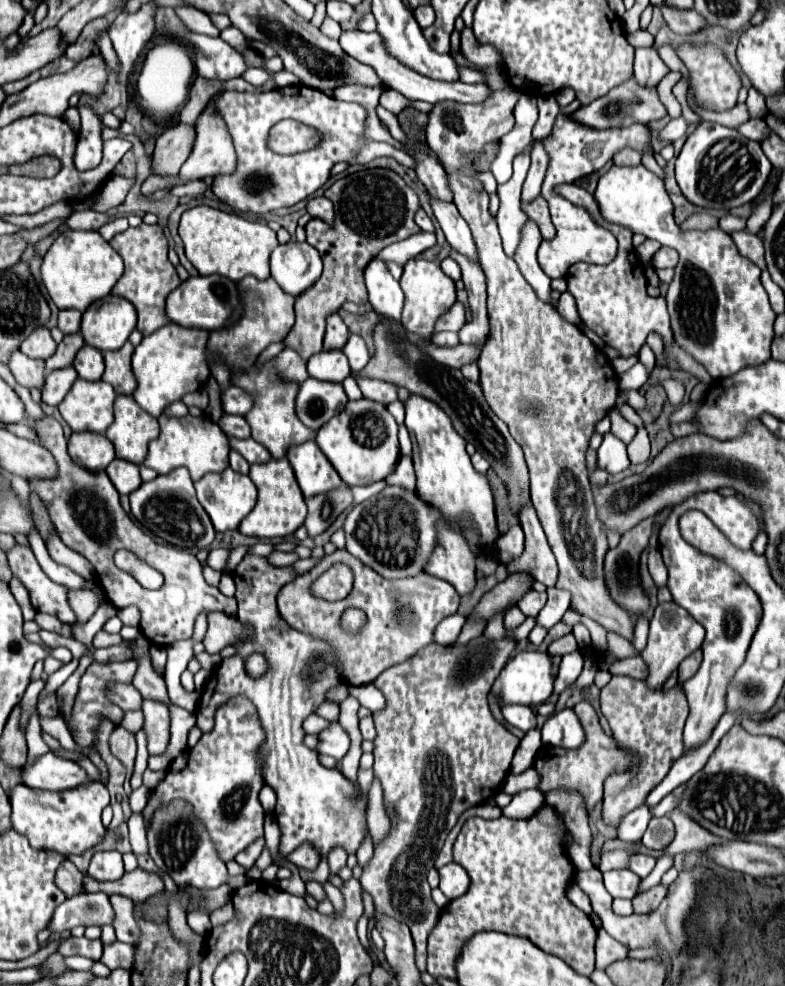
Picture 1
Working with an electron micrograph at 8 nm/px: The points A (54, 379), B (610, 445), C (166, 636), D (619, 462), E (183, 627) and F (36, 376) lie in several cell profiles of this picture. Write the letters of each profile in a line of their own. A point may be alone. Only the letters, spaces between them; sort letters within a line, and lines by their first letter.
A
B D
C E
F

